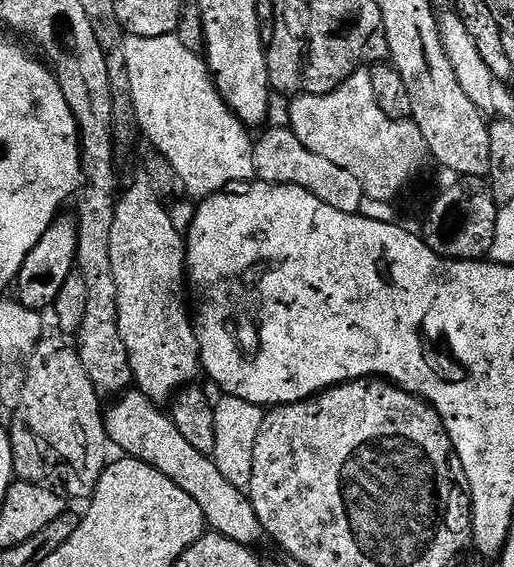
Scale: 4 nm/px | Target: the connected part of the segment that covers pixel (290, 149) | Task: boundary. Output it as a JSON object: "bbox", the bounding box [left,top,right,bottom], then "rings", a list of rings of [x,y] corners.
{"bbox":[253,125,365,215],"rings":[[[275,125],[267,130],[262,132],[264,135],[260,139],[258,136],[254,140],[253,165],[256,180],[281,185],[297,185],[313,193],[313,197],[321,197],[325,205],[333,205],[333,209],[341,209],[341,213],[357,215],[364,210],[365,196],[361,189],[361,182],[357,181],[353,174],[346,169],[341,169],[328,158],[307,149],[286,126]]]}

